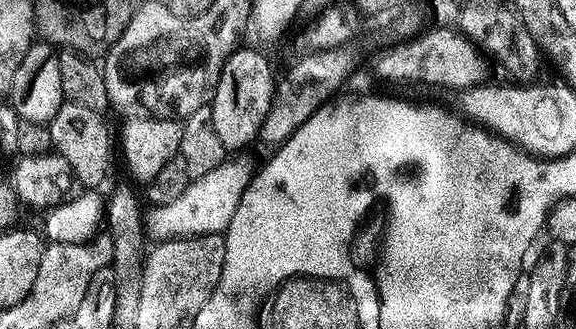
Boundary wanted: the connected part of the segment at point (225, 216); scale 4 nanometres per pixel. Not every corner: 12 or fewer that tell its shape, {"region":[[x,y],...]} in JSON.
{"region":[[223,162],[152,206],[162,241],[226,232],[250,181]]}

